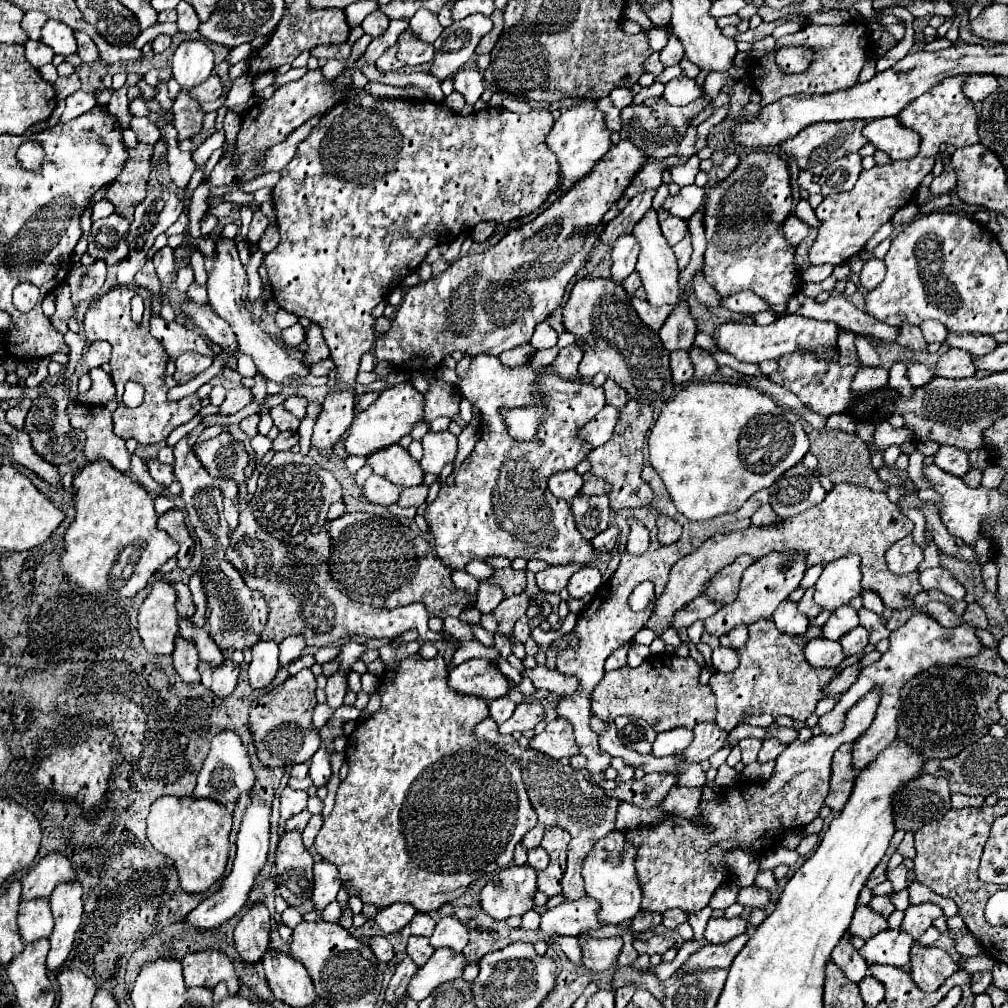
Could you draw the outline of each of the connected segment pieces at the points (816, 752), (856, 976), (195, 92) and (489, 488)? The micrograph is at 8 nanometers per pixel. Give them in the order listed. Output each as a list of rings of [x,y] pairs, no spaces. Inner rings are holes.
[[[880,689],[868,691],[844,719],[844,729],[836,735],[814,735],[808,741],[794,741],[776,759],[772,779],[762,783],[740,783],[724,791],[722,803],[700,803],[702,821],[692,823],[680,815],[664,813],[660,827],[640,827],[626,831],[628,839],[636,845],[636,871],[642,887],[642,911],[664,913],[666,909],[682,909],[686,913],[704,909],[710,903],[714,891],[730,879],[730,871],[724,865],[724,853],[728,849],[748,849],[760,853],[764,849],[762,839],[780,837],[786,829],[810,823],[824,805],[824,797],[830,789],[832,755],[842,743],[850,743],[876,717],[880,703]],[[714,829],[714,831],[704,831]]]
[[[846,931],[846,935],[840,939],[840,943],[836,945],[836,949],[832,951],[832,961],[846,973],[846,977],[854,983],[860,983],[866,977],[866,961],[864,957],[860,957],[860,953],[852,947],[850,943],[852,935]]]
[[[212,75],[208,81],[204,81],[202,85],[194,87],[190,91],[190,95],[196,101],[200,101],[200,103],[204,103],[204,101],[216,101],[222,95],[222,81],[216,75]]]
[[[484,353],[484,355],[472,357],[466,377],[460,377],[458,381],[458,391],[482,413],[480,439],[474,451],[456,471],[454,483],[444,485],[438,497],[434,499],[434,503],[428,505],[428,511],[424,517],[434,535],[434,553],[452,571],[464,569],[466,563],[472,559],[484,561],[488,557],[508,557],[508,559],[530,557],[530,559],[542,559],[550,565],[568,565],[568,563],[592,565],[596,561],[596,549],[578,533],[570,505],[562,499],[552,497],[552,493],[546,487],[548,487],[550,475],[574,469],[580,461],[586,459],[588,451],[592,449],[592,445],[582,441],[578,433],[606,405],[604,389],[594,387],[592,383],[564,381],[556,373],[548,371],[548,367],[532,369],[530,363],[524,363],[520,367],[506,367],[500,363],[498,357]],[[538,401],[544,403],[548,415],[540,419],[534,439],[532,441],[512,439],[508,435],[508,429],[504,429],[504,417],[500,409],[526,407]]]

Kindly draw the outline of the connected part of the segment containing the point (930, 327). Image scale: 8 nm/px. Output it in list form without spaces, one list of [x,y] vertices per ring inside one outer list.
[[[928,319],[928,321],[924,321],[920,325],[920,329],[922,329],[922,335],[924,335],[924,339],[928,343],[942,343],[946,339],[946,335],[948,335],[946,327],[940,321],[930,321]]]

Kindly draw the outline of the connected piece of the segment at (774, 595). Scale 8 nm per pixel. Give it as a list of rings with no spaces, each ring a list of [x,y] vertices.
[[[788,551],[788,553],[764,555],[762,559],[758,559],[754,565],[750,565],[742,573],[738,597],[732,603],[724,605],[718,613],[708,617],[708,621],[704,621],[704,629],[710,635],[720,637],[720,635],[728,633],[730,629],[734,629],[736,625],[750,625],[752,621],[758,621],[762,617],[772,617],[776,607],[800,585],[804,571],[806,571],[806,555],[804,553]]]

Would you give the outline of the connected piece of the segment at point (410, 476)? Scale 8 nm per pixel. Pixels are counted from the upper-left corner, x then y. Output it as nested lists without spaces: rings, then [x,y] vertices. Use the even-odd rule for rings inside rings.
[[[392,445],[390,449],[380,449],[368,457],[374,473],[386,477],[388,481],[400,487],[416,487],[424,483],[424,471],[420,463],[410,457],[406,449],[400,445]]]

